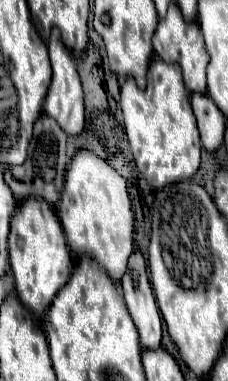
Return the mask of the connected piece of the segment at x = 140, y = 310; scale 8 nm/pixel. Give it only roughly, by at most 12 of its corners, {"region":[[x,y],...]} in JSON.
{"region":[[140,249],[122,291],[144,349],[160,347],[162,317]]}

